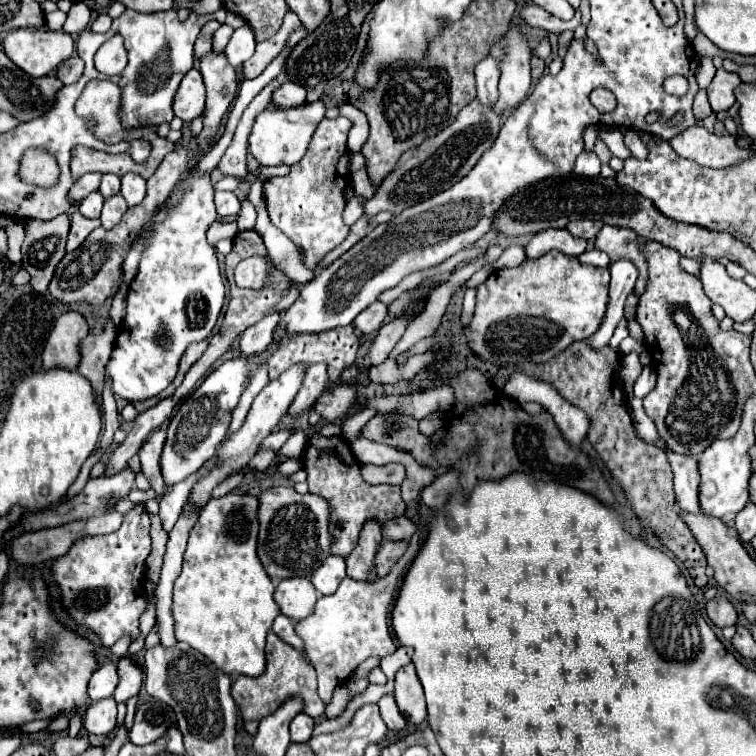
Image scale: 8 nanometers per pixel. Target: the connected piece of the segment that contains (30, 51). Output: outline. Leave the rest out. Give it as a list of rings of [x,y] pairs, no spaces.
[[[15,29],[3,41],[9,59],[33,77],[53,73],[75,51],[75,41],[65,31]]]

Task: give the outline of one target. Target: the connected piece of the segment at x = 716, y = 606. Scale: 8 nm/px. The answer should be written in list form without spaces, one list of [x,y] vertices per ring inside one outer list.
[[[717,597],[717,599],[707,601],[705,611],[707,611],[709,619],[711,619],[719,629],[737,623],[737,611],[735,611],[733,603],[731,603],[729,599],[725,599],[725,597]]]

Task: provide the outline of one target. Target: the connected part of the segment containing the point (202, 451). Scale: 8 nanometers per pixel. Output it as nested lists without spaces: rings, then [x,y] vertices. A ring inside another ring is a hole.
[[[237,355],[225,363],[221,363],[193,393],[191,397],[177,409],[177,413],[171,419],[171,425],[167,429],[167,443],[161,455],[161,473],[167,481],[167,485],[175,485],[177,481],[183,481],[191,473],[199,471],[203,463],[211,459],[211,455],[217,451],[219,443],[227,435],[227,425],[231,421],[231,409],[239,403],[239,397],[249,381],[251,363],[255,363],[257,357],[243,357]]]

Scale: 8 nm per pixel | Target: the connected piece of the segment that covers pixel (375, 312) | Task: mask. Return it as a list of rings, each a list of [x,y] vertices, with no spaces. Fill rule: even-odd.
[[[375,301],[363,313],[357,315],[357,321],[353,323],[353,327],[363,337],[371,337],[371,335],[375,335],[379,331],[379,327],[383,325],[385,319],[387,319],[387,305],[381,303],[381,301]]]

